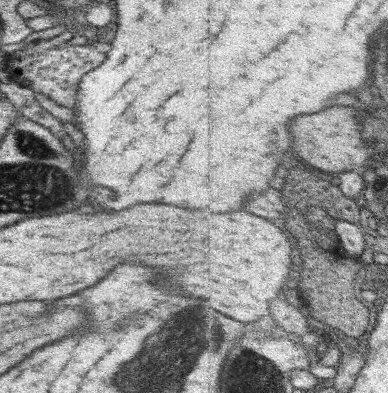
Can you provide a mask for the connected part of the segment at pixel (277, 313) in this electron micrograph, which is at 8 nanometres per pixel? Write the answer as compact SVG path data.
M281 296L281 298L274 298L269 302L269 315L273 319L276 329L285 335L296 338L305 333L313 332L313 328L309 326L309 322L301 314L301 310L283 300Z

